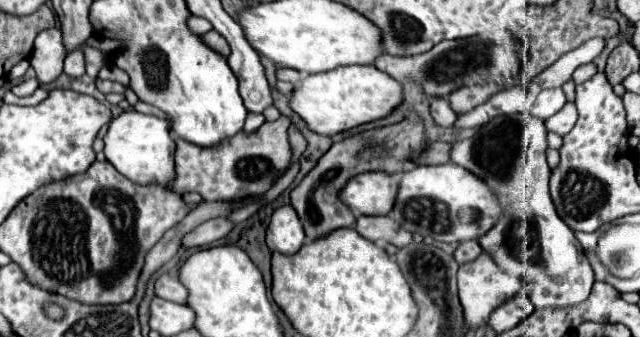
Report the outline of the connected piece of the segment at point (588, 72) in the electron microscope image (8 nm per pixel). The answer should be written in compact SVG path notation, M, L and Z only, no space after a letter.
M591 62L591 64L583 64L583 66L579 66L579 68L575 70L575 84L589 80L595 72L597 72L597 66L595 66L593 62Z

